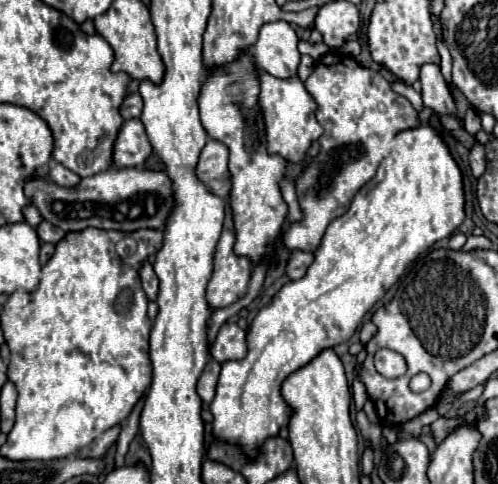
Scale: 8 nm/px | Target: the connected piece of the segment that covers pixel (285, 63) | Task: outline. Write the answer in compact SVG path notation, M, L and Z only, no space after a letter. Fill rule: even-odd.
M287 21L265 23L253 45L253 57L257 65L273 77L295 77L301 61L297 41L299 37Z

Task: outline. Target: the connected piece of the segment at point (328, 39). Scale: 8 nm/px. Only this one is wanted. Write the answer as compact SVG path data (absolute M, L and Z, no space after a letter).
M329 1L315 17L315 29L331 49L341 49L347 37L355 35L359 27L359 9L349 1Z

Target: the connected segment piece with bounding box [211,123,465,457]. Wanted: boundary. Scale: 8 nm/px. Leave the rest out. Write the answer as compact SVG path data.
M423 123L421 127L399 131L399 133L393 137L393 141L391 141L389 147L391 147L391 149L389 149L387 157L383 157L383 161L379 163L377 175L375 175L367 185L363 185L363 189L355 195L351 207L327 227L325 237L323 237L323 243L321 243L321 247L315 251L315 261L311 263L307 275L301 277L301 279L297 279L297 281L287 283L287 285L275 295L273 303L271 303L269 307L263 307L263 309L257 313L255 321L251 323L251 327L249 327L249 331L247 331L247 343L249 343L249 353L247 353L247 357L241 359L241 361L225 361L223 367L221 367L219 383L217 383L217 393L215 393L215 399L211 401L211 413L213 413L213 417L215 417L215 419L213 419L213 433L215 433L217 439L223 439L223 441L229 441L229 443L239 445L239 447L241 447L247 455L251 455L251 457L255 457L257 447L259 447L267 437L277 435L277 433L279 433L279 427L281 427L281 425L287 425L289 407L285 405L285 401L283 401L283 397L281 397L281 393L279 393L281 381L283 381L289 373L293 373L293 371L297 371L299 367L307 365L319 351L323 351L323 349L327 349L327 347L335 347L337 343L347 341L347 339L355 333L355 329L359 327L363 315L373 307L373 303L377 303L377 301L383 297L383 291L387 291L391 285L395 285L397 279L399 279L399 277L401 278L405 274L405 271L409 269L409 265L412 265L419 257L431 249L437 241L441 241L441 239L453 235L453 231L455 231L455 229L463 223L463 219L465 219L465 193L463 193L463 175L461 175L461 169L459 169L457 161L453 159L449 147L447 147L447 143L445 143L445 139L441 137L441 133L439 133L433 125Z

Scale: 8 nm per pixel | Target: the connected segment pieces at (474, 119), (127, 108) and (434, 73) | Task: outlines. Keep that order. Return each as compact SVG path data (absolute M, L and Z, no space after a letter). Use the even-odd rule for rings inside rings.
M473 107L467 109L464 118L464 129L469 134L475 135L482 129L479 117L479 113Z
M139 93L127 95L123 105L121 105L123 119L133 119L133 117L139 117L141 113L143 113L143 99L139 97Z
M425 63L421 67L419 81L421 81L421 97L423 97L425 107L437 113L449 113L449 115L455 111L453 97L447 89L447 83L437 63Z

